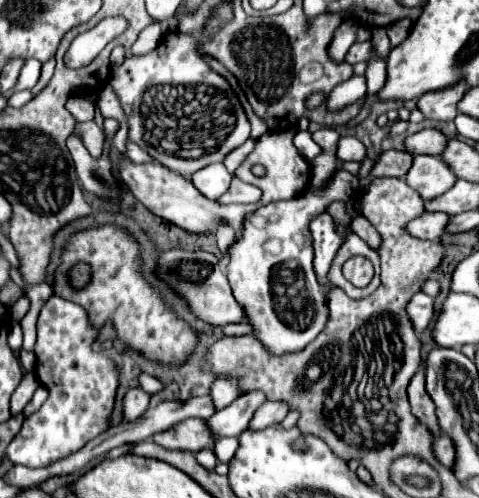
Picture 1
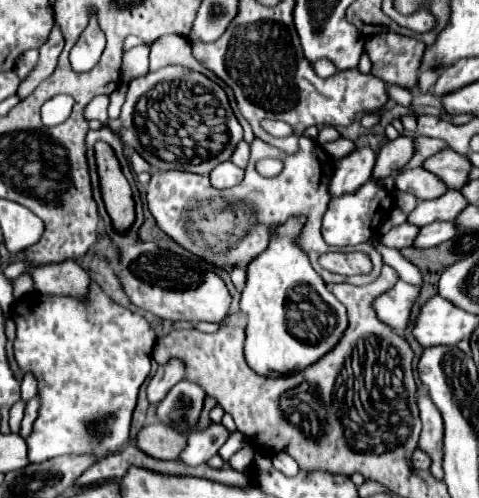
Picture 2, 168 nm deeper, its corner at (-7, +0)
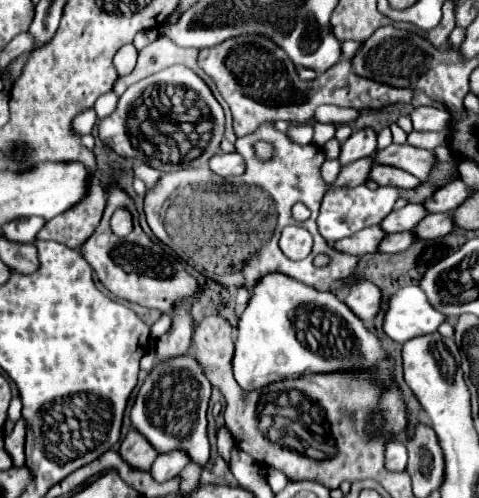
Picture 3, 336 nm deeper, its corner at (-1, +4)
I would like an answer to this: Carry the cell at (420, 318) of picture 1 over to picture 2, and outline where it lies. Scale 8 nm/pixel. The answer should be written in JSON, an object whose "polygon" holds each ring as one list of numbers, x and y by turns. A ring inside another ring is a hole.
{"polygon":[[399,280,395,284,395,288,383,292,383,296,377,296,377,300,373,304,375,314,379,316,379,320,383,320,383,324,387,324,393,330,397,330,399,334,403,334,403,330,411,322,411,308,413,308,417,294,419,294,417,286,411,286,403,280]]}

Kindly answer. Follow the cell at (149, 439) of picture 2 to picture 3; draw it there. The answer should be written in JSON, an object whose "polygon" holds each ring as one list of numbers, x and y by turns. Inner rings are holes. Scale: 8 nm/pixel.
{"polygon":[[131,430,123,438,119,454,123,456,127,464,131,464,133,468,141,468,141,470,149,470,153,466,153,460,159,456,157,450,149,444,149,440,135,430]]}

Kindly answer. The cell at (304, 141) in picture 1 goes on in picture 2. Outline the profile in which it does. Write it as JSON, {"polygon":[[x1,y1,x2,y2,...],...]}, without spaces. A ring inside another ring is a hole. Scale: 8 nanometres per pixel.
{"polygon":[[339,138,339,140,335,140,335,142,323,144,323,148,325,148,333,158,343,158,343,156,347,156,349,152,353,152,355,144,353,144,351,140,347,140,347,138]]}

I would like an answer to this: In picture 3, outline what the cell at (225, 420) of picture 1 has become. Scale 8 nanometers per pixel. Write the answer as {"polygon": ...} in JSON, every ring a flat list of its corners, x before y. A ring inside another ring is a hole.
{"polygon":[[171,450,165,454,159,454,159,458,153,462,151,466,151,476,157,482,165,482,171,480,175,476,179,476,179,472,191,462,189,454,185,454,183,450]]}

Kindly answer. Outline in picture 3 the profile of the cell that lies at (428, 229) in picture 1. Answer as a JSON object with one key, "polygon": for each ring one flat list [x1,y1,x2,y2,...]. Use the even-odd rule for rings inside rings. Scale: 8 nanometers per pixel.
{"polygon":[[369,226,369,228,363,228,361,232,353,234,351,238,345,238,345,240,339,240,337,244,333,244,337,250,341,252,347,252,347,254,369,254,369,252,377,252,381,240,385,238,385,230,381,226]]}

